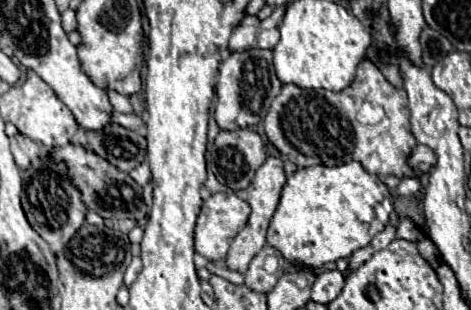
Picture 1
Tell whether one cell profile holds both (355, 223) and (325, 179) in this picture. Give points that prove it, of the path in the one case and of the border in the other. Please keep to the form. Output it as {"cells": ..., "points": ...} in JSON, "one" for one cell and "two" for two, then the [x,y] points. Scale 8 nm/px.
{"cells":"one","points":[[338,207],[337,189]]}

